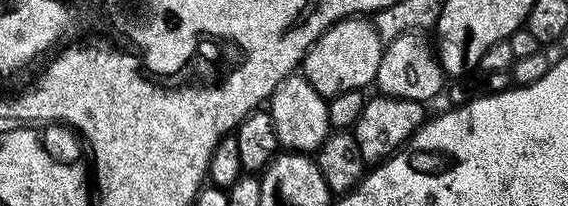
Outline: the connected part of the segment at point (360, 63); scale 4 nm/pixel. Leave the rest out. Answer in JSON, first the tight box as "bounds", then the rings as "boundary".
{"bounds":[303,17,383,97],"boundary":[[[365,17],[338,19],[314,41],[303,60],[303,76],[317,94],[332,97],[348,91],[359,91],[376,80],[383,44]]]}

